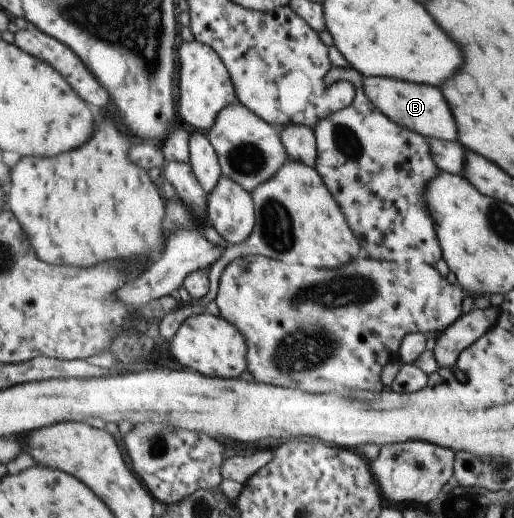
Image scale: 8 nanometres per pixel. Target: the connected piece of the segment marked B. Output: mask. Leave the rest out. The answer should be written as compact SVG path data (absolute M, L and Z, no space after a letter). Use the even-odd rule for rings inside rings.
M363 77L361 88L367 100L397 126L424 137L455 140L455 124L451 112L437 88L381 77Z

